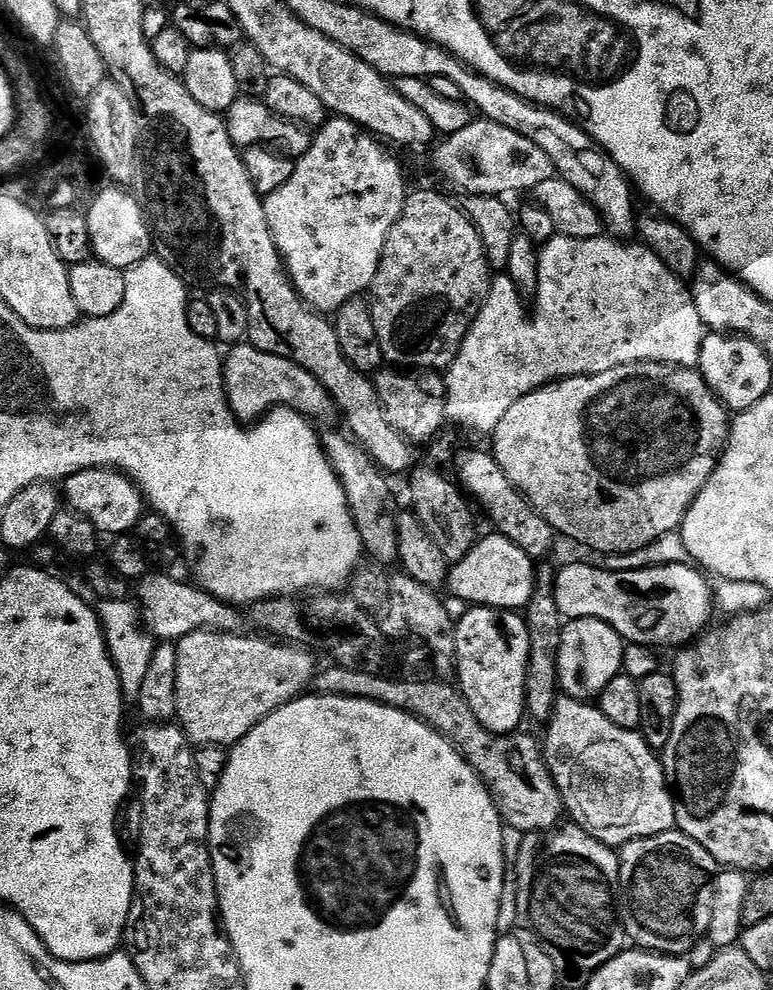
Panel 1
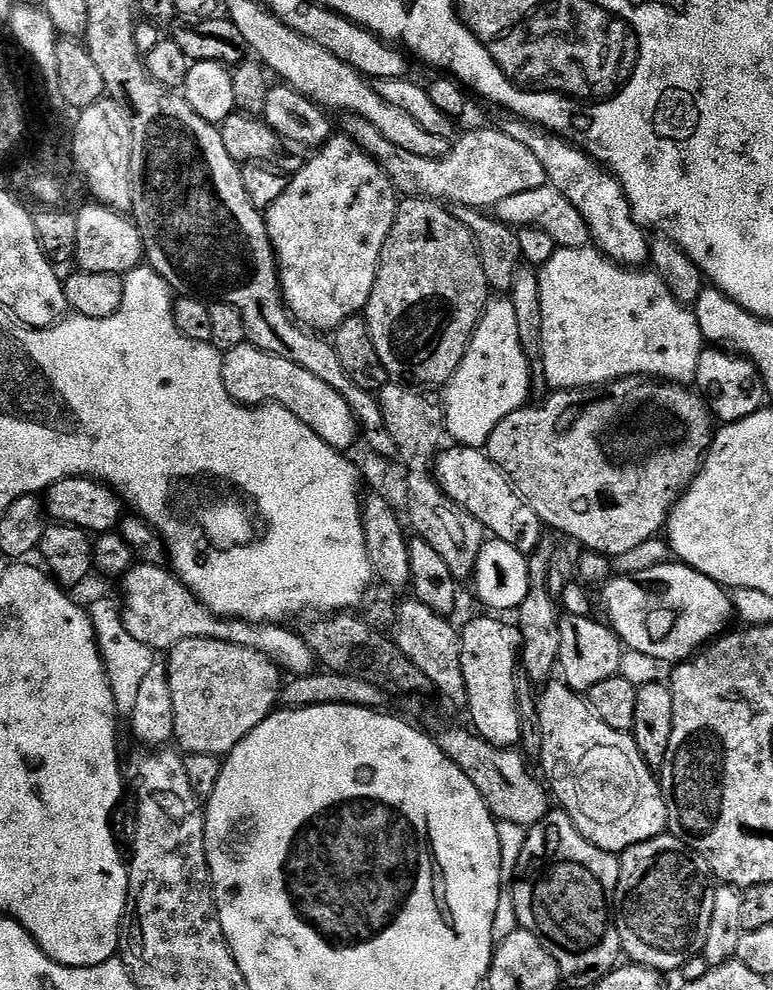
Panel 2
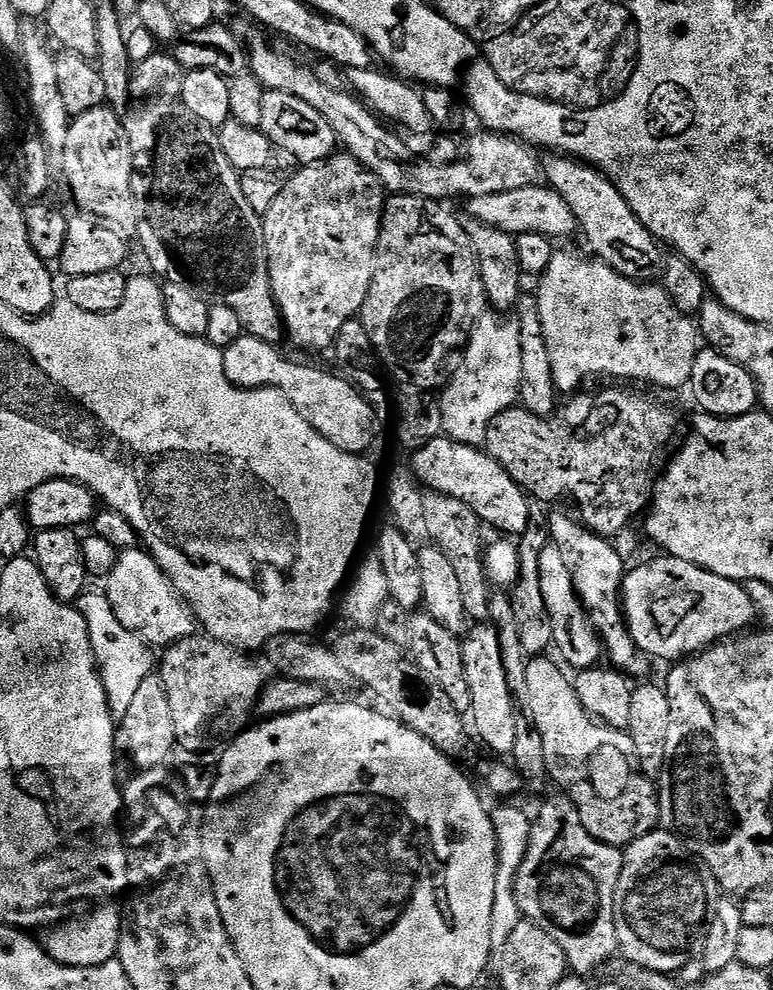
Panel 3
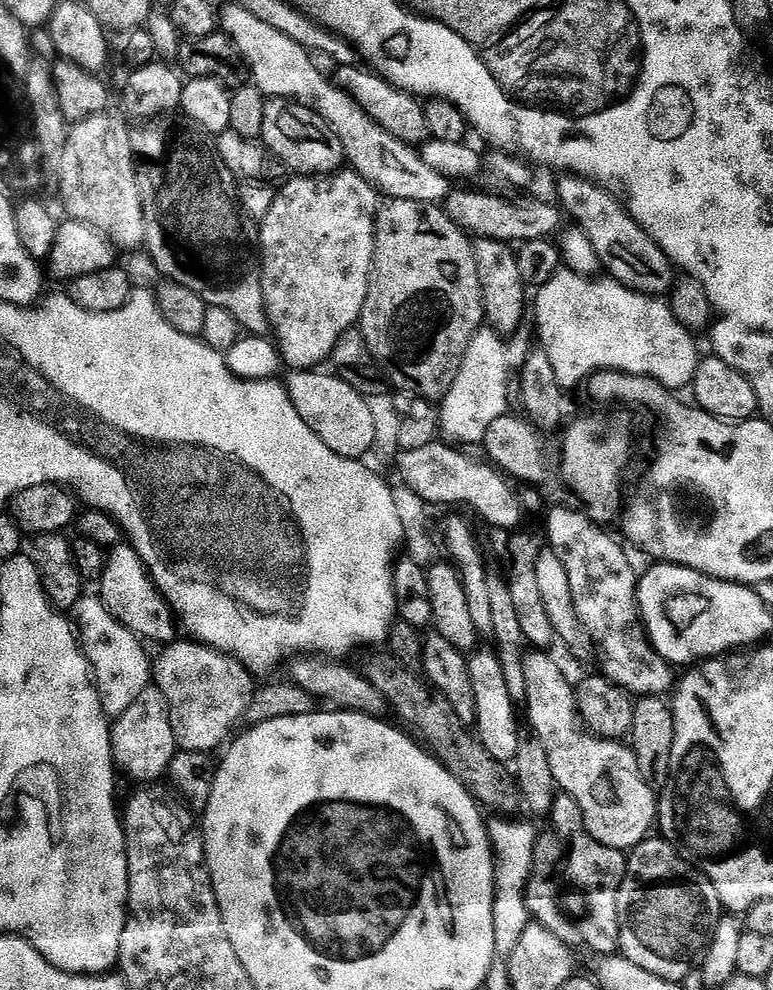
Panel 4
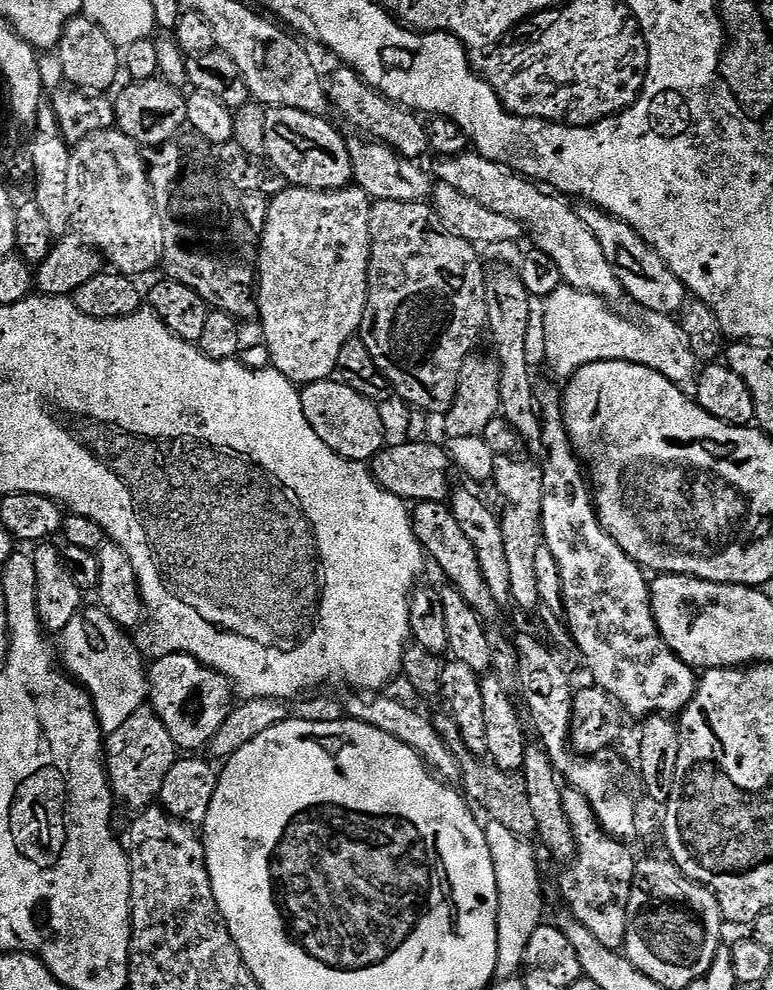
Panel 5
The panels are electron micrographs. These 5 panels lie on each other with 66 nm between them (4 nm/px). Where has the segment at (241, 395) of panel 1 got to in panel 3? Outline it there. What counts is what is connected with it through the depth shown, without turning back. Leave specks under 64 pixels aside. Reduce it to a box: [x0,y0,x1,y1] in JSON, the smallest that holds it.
[223,336,376,453]

